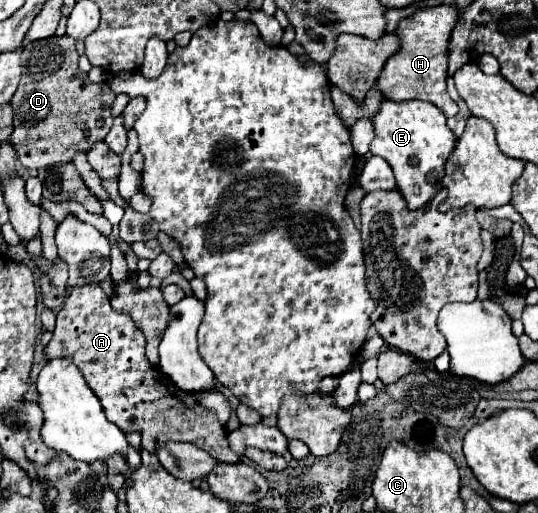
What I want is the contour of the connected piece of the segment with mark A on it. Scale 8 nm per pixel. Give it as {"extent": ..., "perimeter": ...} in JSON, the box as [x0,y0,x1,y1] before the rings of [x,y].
{"extent":[45,283,239,463],"perimeter":[[[97,283],[83,285],[83,287],[71,287],[69,297],[65,299],[63,309],[57,313],[57,325],[53,331],[51,341],[45,345],[45,357],[71,357],[77,365],[77,369],[83,373],[87,385],[91,391],[99,397],[103,411],[111,423],[115,423],[125,433],[137,431],[143,439],[143,449],[149,453],[155,453],[157,447],[161,447],[167,441],[185,441],[193,443],[199,449],[211,453],[211,457],[219,459],[221,463],[237,463],[239,455],[235,455],[227,447],[227,435],[223,431],[223,425],[217,421],[215,413],[207,411],[197,403],[197,399],[188,392],[179,390],[168,378],[159,372],[159,367],[153,367],[145,357],[145,335],[135,327],[129,315],[121,315],[113,311],[109,297],[103,293],[103,289]]]}

